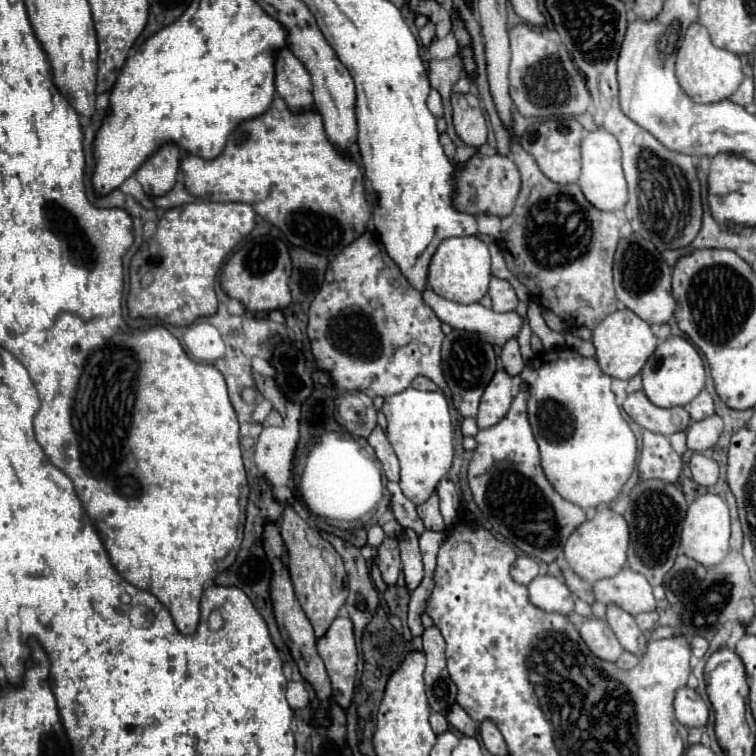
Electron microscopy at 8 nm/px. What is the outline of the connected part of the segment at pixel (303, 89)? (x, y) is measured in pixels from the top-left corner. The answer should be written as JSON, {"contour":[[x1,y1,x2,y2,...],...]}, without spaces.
{"contour":[[287,47,275,53,275,89,291,111,313,107,311,77,305,65]]}

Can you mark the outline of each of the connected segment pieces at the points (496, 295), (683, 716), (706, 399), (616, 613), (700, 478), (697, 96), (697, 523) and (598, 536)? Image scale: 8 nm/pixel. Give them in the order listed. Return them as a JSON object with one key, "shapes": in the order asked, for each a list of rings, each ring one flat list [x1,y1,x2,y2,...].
{"shapes":[[[493,277,491,285,489,285,489,295,491,295,491,301,493,301,493,309,499,311,499,313,513,311,515,305,517,305,517,295,505,279]],[[681,687,675,693,675,717,685,727,703,727,709,717,709,709,703,703,703,699,697,695,697,691,689,687]],[[701,391,691,403,689,403,689,413,691,413,691,419,693,421,701,421,709,415,713,415,713,399,707,391]],[[609,605,607,607,607,623,611,625,613,633,617,635,621,647,637,657,645,655,645,649,647,649,647,637,645,633,637,627,635,619,625,613,623,609,615,607,615,605]],[[693,453,693,457,689,459,689,469,693,481,703,487,711,487,719,479,719,463,713,457,707,457,703,453]],[[693,23,685,37,683,43,677,51,677,81,683,87,683,91,695,101,695,103,719,103,729,99,741,85,743,81,743,71,741,71,741,61,735,53,719,49,711,43,709,33,703,25]],[[703,493,687,509,683,531,681,531,681,551,705,567,713,567,721,563,729,549,729,525,731,521,729,521,729,509,725,499,715,493]],[[611,509,597,511,591,521,581,523,565,543,565,559,569,567,585,581,595,583,599,579,607,579,617,575,625,561,627,561,627,547,629,547,629,527,627,521,613,513]]]}

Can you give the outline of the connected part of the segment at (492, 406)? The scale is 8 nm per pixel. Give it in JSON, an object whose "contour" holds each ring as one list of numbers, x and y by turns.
{"contour":[[497,371,491,383,487,385,481,405,479,405,479,415,477,415,477,427,487,429,497,425,505,417,505,413,511,407,511,401,516,397,519,386,514,386,513,378,509,377,505,371]]}

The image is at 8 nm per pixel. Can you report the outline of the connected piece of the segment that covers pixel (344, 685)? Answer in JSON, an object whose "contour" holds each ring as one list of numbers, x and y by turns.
{"contour":[[335,617,325,637,317,639,317,651,331,677,333,699,347,709,353,697,357,673,357,647,351,619]]}

